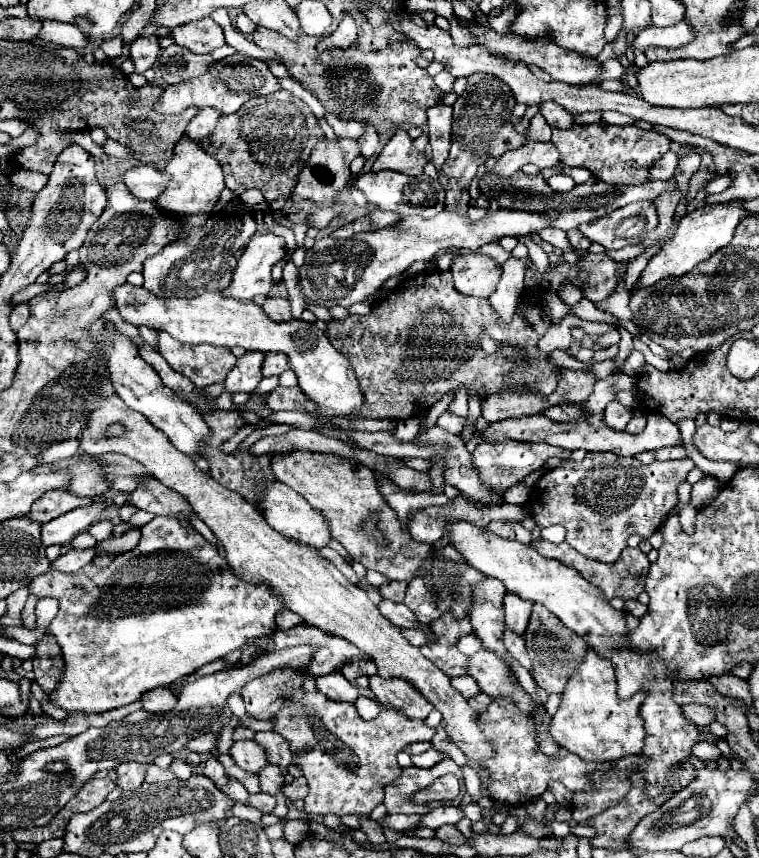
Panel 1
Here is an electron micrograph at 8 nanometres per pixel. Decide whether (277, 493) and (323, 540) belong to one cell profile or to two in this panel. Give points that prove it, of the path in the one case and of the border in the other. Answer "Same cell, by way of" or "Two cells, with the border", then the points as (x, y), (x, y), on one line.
Same cell, by way of (304, 512)

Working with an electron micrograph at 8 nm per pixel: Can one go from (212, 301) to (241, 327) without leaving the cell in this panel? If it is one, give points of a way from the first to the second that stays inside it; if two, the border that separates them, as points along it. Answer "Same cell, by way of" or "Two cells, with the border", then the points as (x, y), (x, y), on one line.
Same cell, by way of (230, 328)

